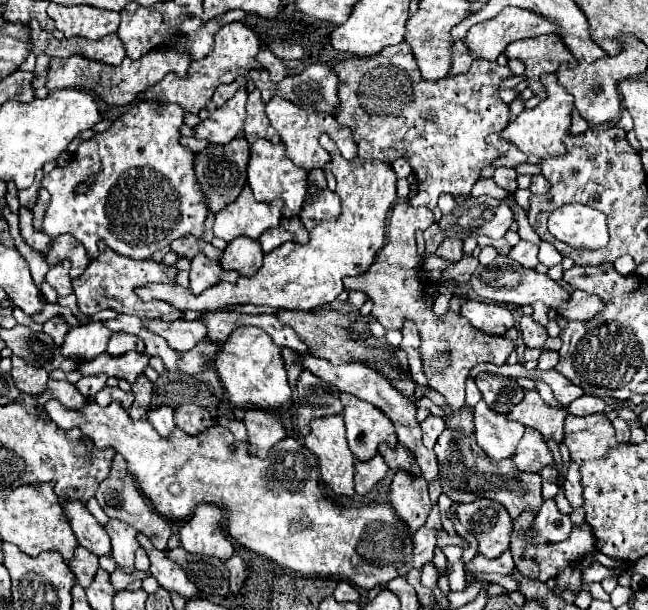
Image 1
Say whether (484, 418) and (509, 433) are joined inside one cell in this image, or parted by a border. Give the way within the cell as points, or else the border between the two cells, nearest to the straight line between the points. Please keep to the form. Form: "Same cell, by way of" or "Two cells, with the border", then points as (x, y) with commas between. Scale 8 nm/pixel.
Same cell, by way of (498, 422)

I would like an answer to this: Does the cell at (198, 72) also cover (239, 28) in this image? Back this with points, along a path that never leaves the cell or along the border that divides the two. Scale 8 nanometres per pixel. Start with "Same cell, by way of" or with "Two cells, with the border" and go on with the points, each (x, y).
Same cell, by way of (227, 63), (238, 46)

